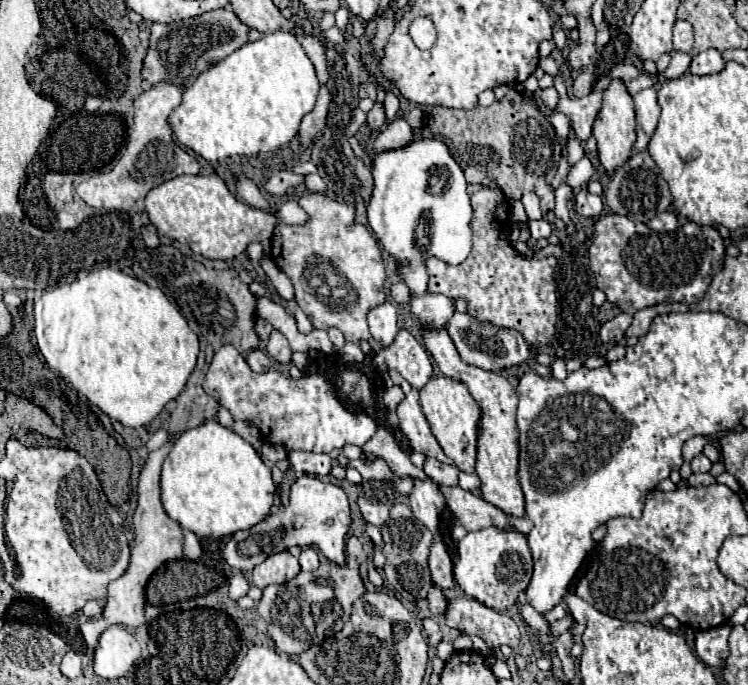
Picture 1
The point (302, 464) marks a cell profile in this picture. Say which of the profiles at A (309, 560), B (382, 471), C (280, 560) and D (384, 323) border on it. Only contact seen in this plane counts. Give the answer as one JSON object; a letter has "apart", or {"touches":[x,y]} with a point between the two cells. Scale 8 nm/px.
{"A":"apart","B":"apart","C":"apart","D":"apart"}

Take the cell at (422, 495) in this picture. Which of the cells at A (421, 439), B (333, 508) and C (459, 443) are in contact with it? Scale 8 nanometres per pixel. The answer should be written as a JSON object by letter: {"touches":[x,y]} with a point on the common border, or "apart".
{"A":"apart","B":"apart","C":"apart"}

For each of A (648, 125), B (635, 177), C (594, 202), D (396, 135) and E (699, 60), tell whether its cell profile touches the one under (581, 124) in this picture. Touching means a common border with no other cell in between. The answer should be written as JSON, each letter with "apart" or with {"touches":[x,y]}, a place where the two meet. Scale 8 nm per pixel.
{"A":"apart","B":"apart","C":"apart","D":"apart","E":"apart"}

